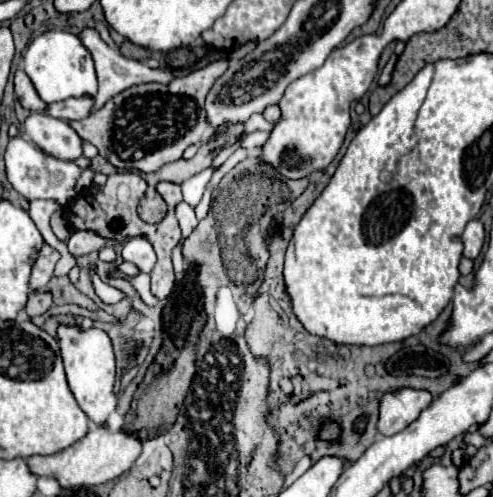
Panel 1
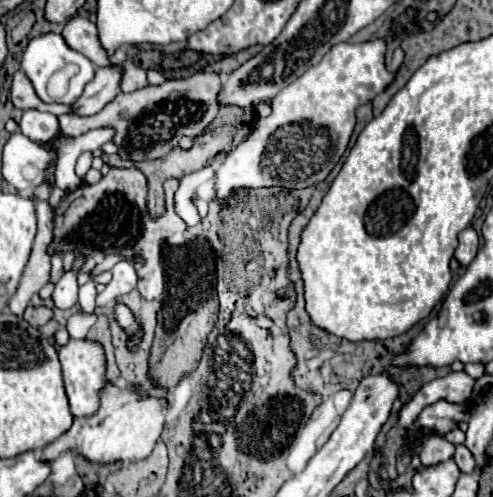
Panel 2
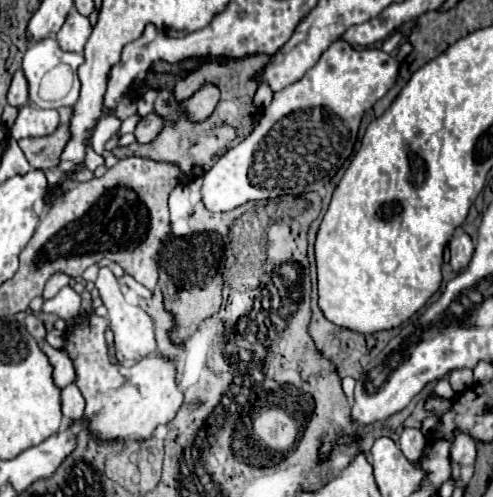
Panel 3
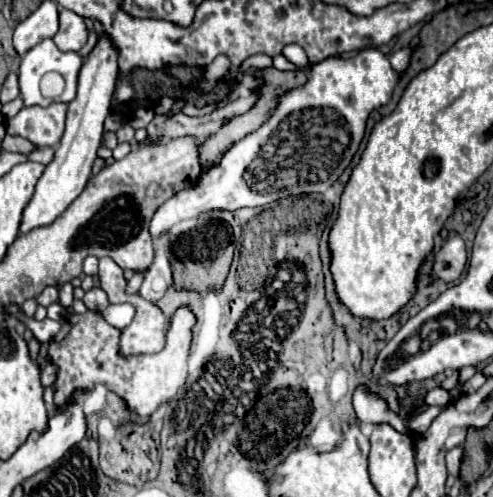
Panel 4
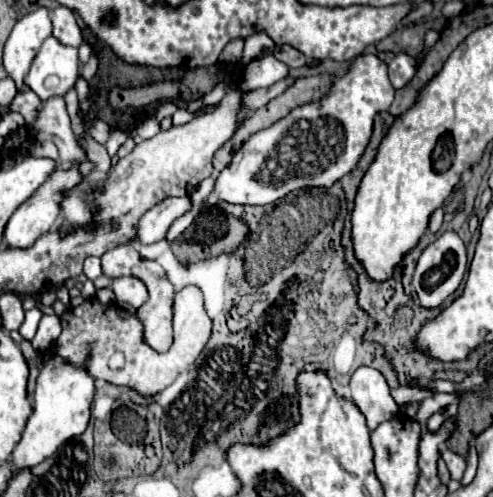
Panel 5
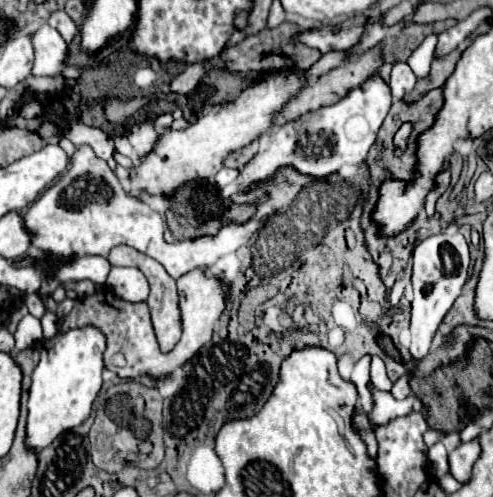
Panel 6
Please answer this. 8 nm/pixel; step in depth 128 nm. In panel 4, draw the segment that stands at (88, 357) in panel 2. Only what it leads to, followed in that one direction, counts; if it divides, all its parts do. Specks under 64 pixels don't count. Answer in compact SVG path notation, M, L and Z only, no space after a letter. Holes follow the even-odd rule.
M46 358L46 368L42 370L42 384L48 388L54 388L56 384L56 364L52 364L52 358Z

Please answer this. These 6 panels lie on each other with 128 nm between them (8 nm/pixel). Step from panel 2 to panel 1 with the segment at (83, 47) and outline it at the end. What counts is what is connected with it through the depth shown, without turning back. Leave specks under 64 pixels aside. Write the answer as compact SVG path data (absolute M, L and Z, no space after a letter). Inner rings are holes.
M86 28L86 30L80 34L80 40L82 40L82 44L90 50L90 54L92 54L92 58L94 58L94 64L96 64L98 94L96 94L96 98L94 98L92 112L94 112L94 110L98 110L98 108L102 108L102 106L104 106L104 104L112 98L112 96L116 96L116 94L124 92L124 90L126 90L126 88L130 88L130 86L144 84L144 82L160 82L160 84L168 84L168 82L174 78L172 70L168 70L166 66L150 68L150 66L146 66L146 64L144 64L144 62L140 62L140 60L132 60L132 58L122 56L116 48L110 48L110 46L108 46L108 44L100 38L100 34L98 34L96 30Z

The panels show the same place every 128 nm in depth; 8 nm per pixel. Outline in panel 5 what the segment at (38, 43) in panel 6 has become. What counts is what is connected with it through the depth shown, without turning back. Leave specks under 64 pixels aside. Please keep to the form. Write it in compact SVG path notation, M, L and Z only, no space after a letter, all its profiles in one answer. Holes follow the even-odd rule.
M48 36L40 46L36 58L32 60L24 84L38 94L40 102L46 102L52 96L64 96L70 88L74 88L78 80L78 70L78 50L60 44L54 36ZM50 74L56 74L60 78L60 86L54 90L44 90L44 78Z

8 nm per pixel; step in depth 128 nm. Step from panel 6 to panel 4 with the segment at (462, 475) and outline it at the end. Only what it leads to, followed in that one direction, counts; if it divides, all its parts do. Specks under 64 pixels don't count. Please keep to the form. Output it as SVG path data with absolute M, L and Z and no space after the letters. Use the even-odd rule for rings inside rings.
M462 446L452 448L452 450L446 454L446 466L448 466L448 472L450 472L452 476L456 476L456 478L458 478L458 474L460 474L462 458L464 458L464 448L462 448Z

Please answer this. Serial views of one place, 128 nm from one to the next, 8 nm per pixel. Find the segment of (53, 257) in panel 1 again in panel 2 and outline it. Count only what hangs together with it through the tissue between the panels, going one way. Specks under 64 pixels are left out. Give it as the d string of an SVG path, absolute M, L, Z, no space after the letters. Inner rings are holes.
M40 228L40 234L36 234L34 240L34 248L30 254L30 262L22 274L20 286L16 290L16 294L10 298L10 312L22 316L22 312L26 310L26 306L30 304L32 296L40 292L40 288L44 288L50 280L50 256L48 256L48 246L50 246L52 238L48 236L48 232L44 228Z

